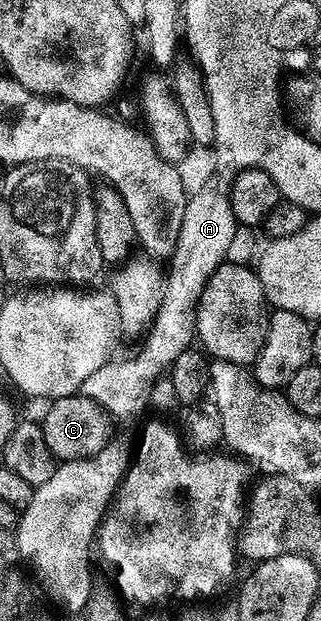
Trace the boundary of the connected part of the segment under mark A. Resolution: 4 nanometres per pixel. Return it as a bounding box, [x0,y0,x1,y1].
[79,127,243,419]

